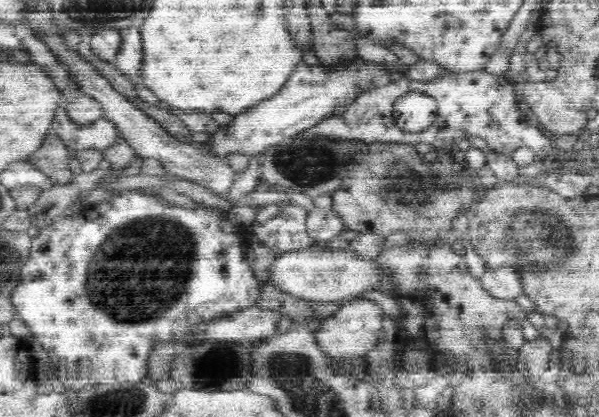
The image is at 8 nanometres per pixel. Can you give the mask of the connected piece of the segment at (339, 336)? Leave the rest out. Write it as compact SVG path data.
M355 297L341 302L335 314L325 318L322 328L314 334L317 343L334 360L335 371L341 373L341 362L339 361L344 356L367 354L378 344L379 331L382 330L382 324L384 324L384 315L386 316L374 300Z

